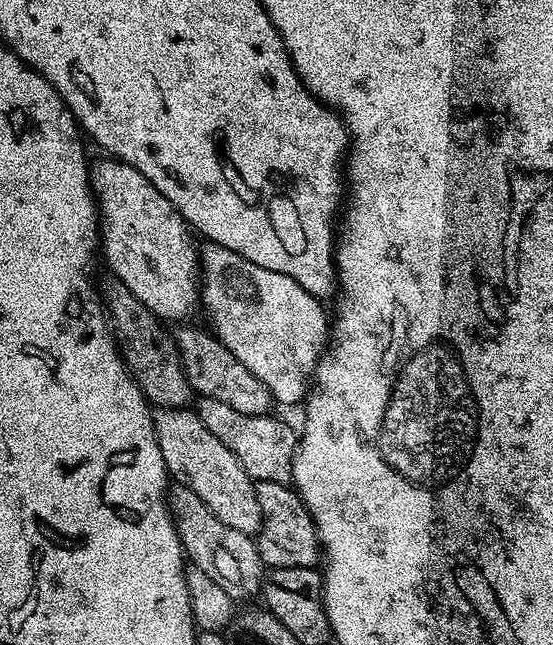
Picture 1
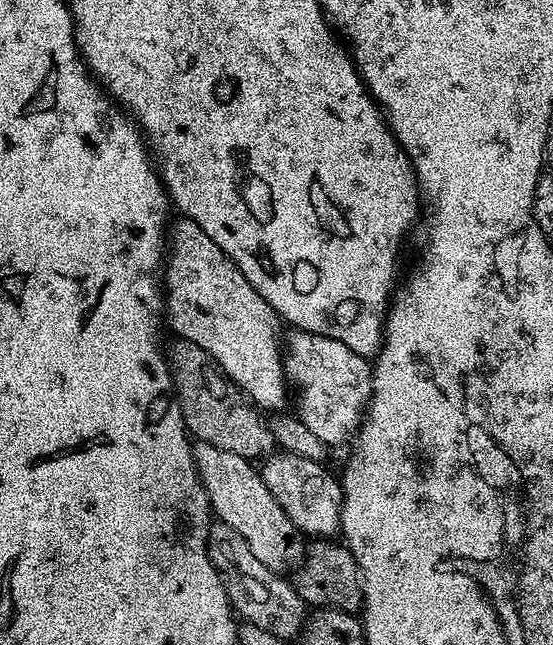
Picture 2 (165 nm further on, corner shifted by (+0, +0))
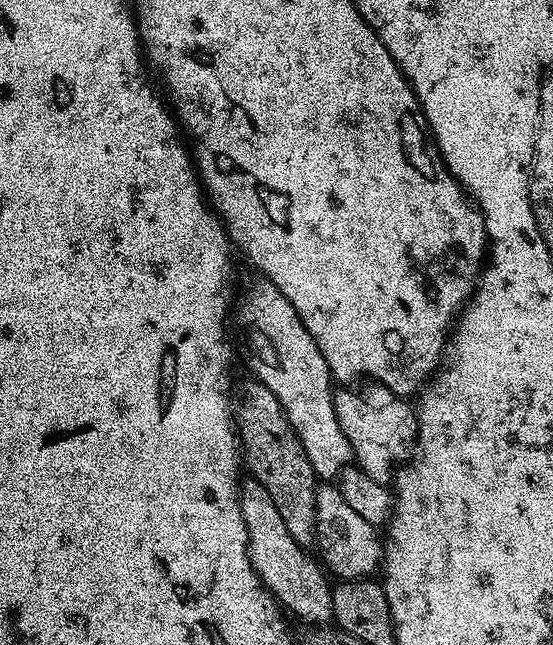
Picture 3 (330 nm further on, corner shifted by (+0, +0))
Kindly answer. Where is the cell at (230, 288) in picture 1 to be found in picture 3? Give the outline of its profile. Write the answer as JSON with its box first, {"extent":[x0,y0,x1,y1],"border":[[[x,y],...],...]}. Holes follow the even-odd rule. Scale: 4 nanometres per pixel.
{"extent":[335,382,420,485],"border":[[[368,382],[360,387],[364,386],[365,388],[360,388],[357,392],[340,390],[344,392],[335,393],[338,422],[350,442],[355,463],[359,468],[370,474],[374,482],[391,485],[394,480],[394,469],[409,459],[408,451],[411,448],[413,451],[417,443],[420,431],[418,412],[413,405],[412,408],[408,405],[411,403],[405,397],[396,396],[381,384]]]}

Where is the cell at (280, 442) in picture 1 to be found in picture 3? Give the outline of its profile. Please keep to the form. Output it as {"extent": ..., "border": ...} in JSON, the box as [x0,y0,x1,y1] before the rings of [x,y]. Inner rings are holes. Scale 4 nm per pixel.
{"extent":[314,482,382,581],"border":[[[324,482],[316,489],[316,531],[314,542],[320,546],[319,559],[323,567],[333,577],[341,581],[367,580],[373,575],[372,571],[379,569],[382,564],[382,536],[378,533],[377,525],[366,522],[353,510],[346,498],[342,498],[339,487],[332,482]]]}

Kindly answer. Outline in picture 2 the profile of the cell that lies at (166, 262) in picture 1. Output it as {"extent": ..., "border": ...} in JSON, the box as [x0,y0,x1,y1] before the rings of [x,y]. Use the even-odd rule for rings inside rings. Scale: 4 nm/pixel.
{"extent":[162,218,290,410],"border":[[[180,218],[176,225],[170,228],[170,247],[166,252],[166,263],[162,268],[162,304],[166,309],[166,324],[176,331],[175,335],[182,340],[194,342],[194,346],[202,346],[202,350],[206,350],[206,354],[210,354],[210,358],[216,361],[217,366],[223,370],[225,376],[231,383],[239,386],[250,397],[251,403],[257,407],[276,408],[272,410],[280,410],[284,403],[288,400],[288,392],[290,393],[290,385],[284,375],[284,358],[282,355],[282,332],[280,336],[280,328],[282,329],[282,321],[276,315],[270,305],[266,302],[266,298],[262,298],[262,294],[258,294],[258,290],[254,290],[250,286],[250,282],[246,282],[246,278],[242,274],[242,270],[238,270],[238,266],[234,266],[234,262],[225,254],[218,246],[214,246],[214,241],[206,234],[206,230],[202,230],[202,226],[198,226],[198,222],[187,218]]]}

